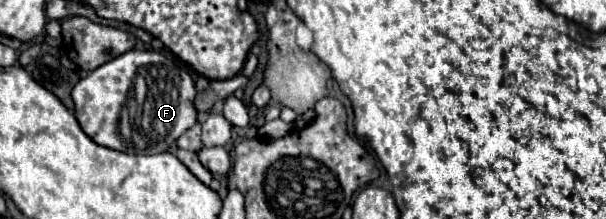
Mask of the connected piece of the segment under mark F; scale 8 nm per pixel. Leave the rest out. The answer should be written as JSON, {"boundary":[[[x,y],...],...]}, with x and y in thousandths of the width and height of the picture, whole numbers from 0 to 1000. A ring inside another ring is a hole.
{"boundary":[[[216,224],[150,324],[120,397],[124,534],[160,662],[219,708],[269,699],[325,562],[325,507],[318,489],[322,379],[305,315],[292,342],[295,370],[289,379],[289,315],[279,297],[272,242]],[[226,370],[239,388],[226,397]]]}

